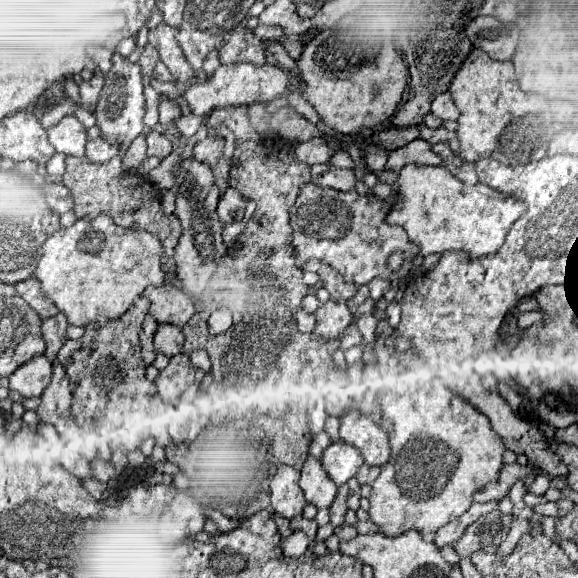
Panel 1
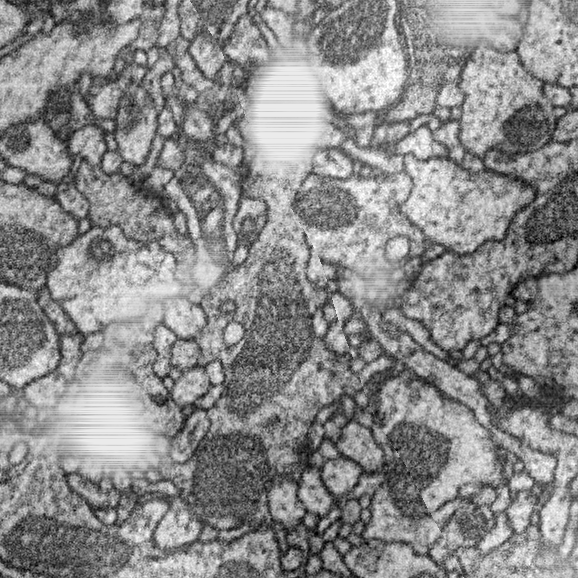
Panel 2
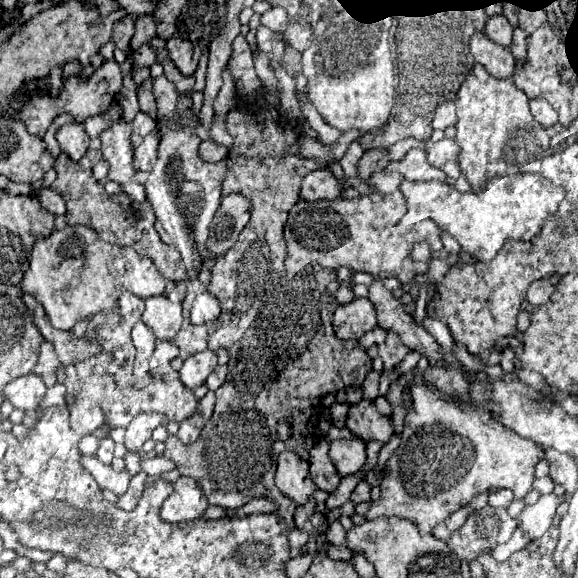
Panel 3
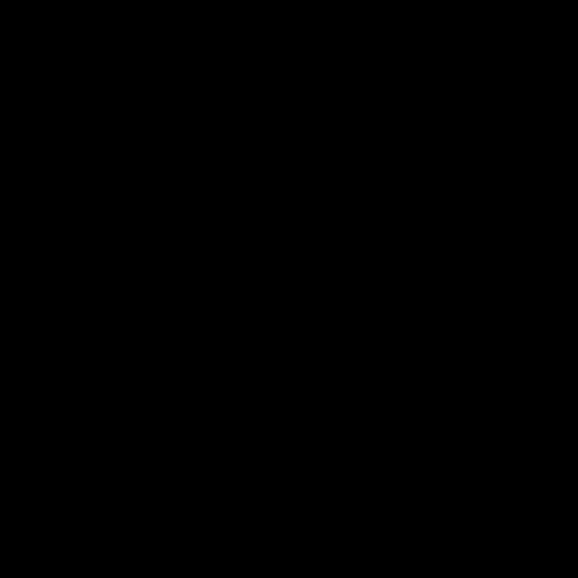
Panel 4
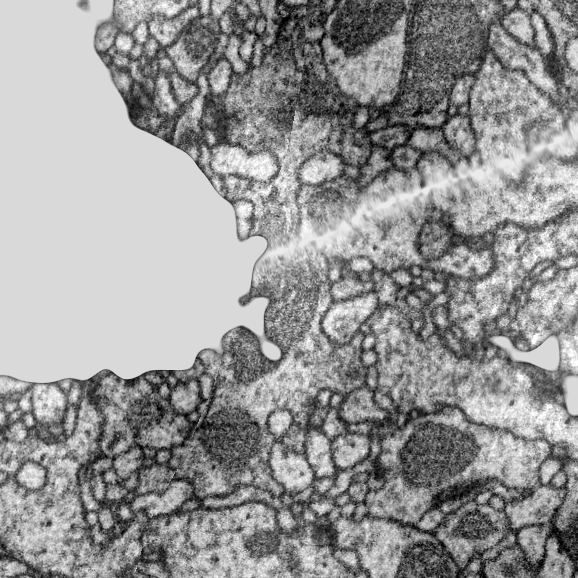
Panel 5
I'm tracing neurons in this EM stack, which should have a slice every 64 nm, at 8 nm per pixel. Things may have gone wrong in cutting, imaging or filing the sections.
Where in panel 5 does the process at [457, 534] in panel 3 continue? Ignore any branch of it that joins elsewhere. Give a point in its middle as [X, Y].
[473, 529]

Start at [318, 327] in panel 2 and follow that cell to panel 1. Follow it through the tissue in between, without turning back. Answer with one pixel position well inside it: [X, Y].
[307, 322]

